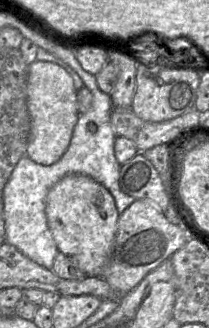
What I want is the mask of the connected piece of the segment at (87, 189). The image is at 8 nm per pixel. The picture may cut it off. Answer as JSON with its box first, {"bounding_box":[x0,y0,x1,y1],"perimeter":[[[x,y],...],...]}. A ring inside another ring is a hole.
{"bounding_box":[45,174,120,277],"perimeter":[[[70,174],[49,190],[45,213],[58,250],[69,256],[86,276],[102,277],[112,251],[120,215],[112,194],[87,175]]]}

